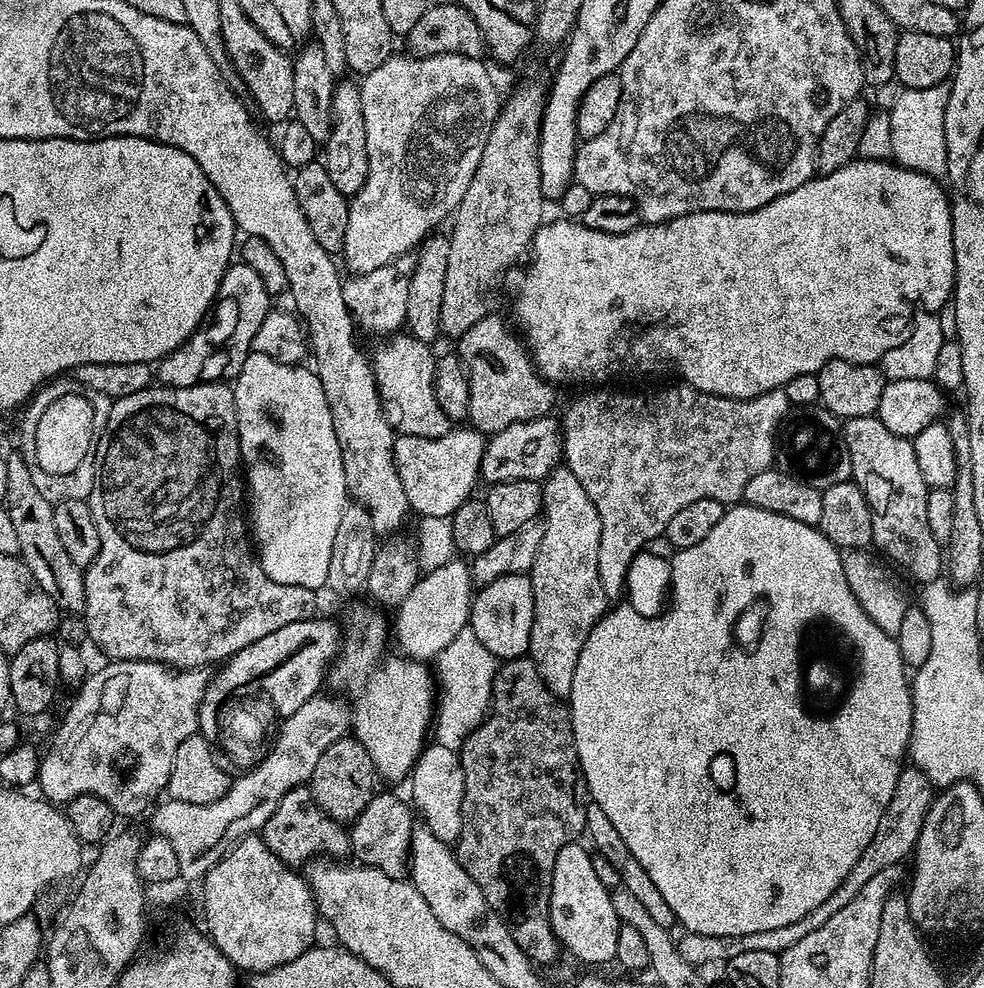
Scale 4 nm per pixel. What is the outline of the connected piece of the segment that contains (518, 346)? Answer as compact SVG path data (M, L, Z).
M489 314L474 322L455 341L455 351L468 371L470 382L468 420L477 432L491 434L514 426L514 422L537 420L549 415L556 404L557 389L536 371L527 343L509 324L502 317Z

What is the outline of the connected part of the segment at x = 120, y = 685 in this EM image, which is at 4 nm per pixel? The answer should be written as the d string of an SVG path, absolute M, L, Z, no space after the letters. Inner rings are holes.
M113 660L105 665L97 672L95 669L79 685L77 692L80 693L73 698L64 721L57 726L48 753L43 753L38 788L44 791L41 792L43 799L57 806L67 805L68 801L82 794L94 794L105 800L117 817L124 818L136 816L139 812L147 813L157 799L155 796L167 789L174 753L188 736L197 735L196 711L210 676L202 668L173 670L167 663L155 660Z

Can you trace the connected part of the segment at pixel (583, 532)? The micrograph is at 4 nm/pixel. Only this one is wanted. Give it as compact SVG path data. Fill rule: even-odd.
M557 466L553 472L549 472L547 480L543 481L542 487L544 490L544 517L542 520L544 533L542 534L542 542L536 551L536 557L532 559L532 571L530 573L532 589L534 590L534 626L530 630L527 655L536 664L538 674L542 678L542 682L546 682L548 689L558 697L568 698L572 694L574 670L578 666L578 658L582 654L582 646L586 646L586 638L590 634L590 630L610 608L610 597L604 593L602 578L598 574L598 542L602 538L602 522L598 518L598 510L594 510L594 502L590 502L590 494L586 494L586 490L582 490L582 482L578 482L578 478L574 478L574 474L567 466Z

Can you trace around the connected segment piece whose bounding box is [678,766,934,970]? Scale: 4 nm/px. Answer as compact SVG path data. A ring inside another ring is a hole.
M911 766L901 768L900 777L894 786L894 794L890 794L890 806L886 806L882 822L878 822L878 830L874 830L874 838L870 838L870 846L862 850L862 858L854 862L850 874L842 878L838 890L834 890L834 894L830 894L830 898L826 898L822 906L810 910L810 914L798 918L798 922L790 922L790 926L777 926L774 930L762 930L758 934L715 936L688 932L678 940L682 958L686 958L686 962L690 962L698 970L704 970L707 964L723 965L738 954L746 954L746 950L770 950L770 954L775 956L790 950L790 946L806 938L806 934L818 930L818 926L824 925L830 918L834 918L834 914L838 914L838 910L844 909L858 895L858 890L862 890L862 886L866 886L866 882L874 878L874 874L882 874L882 870L903 865L903 860L907 861L915 853L918 834L922 834L922 822L926 822L926 814L932 805L933 795L934 786L928 781L926 774L922 774L922 770Z

